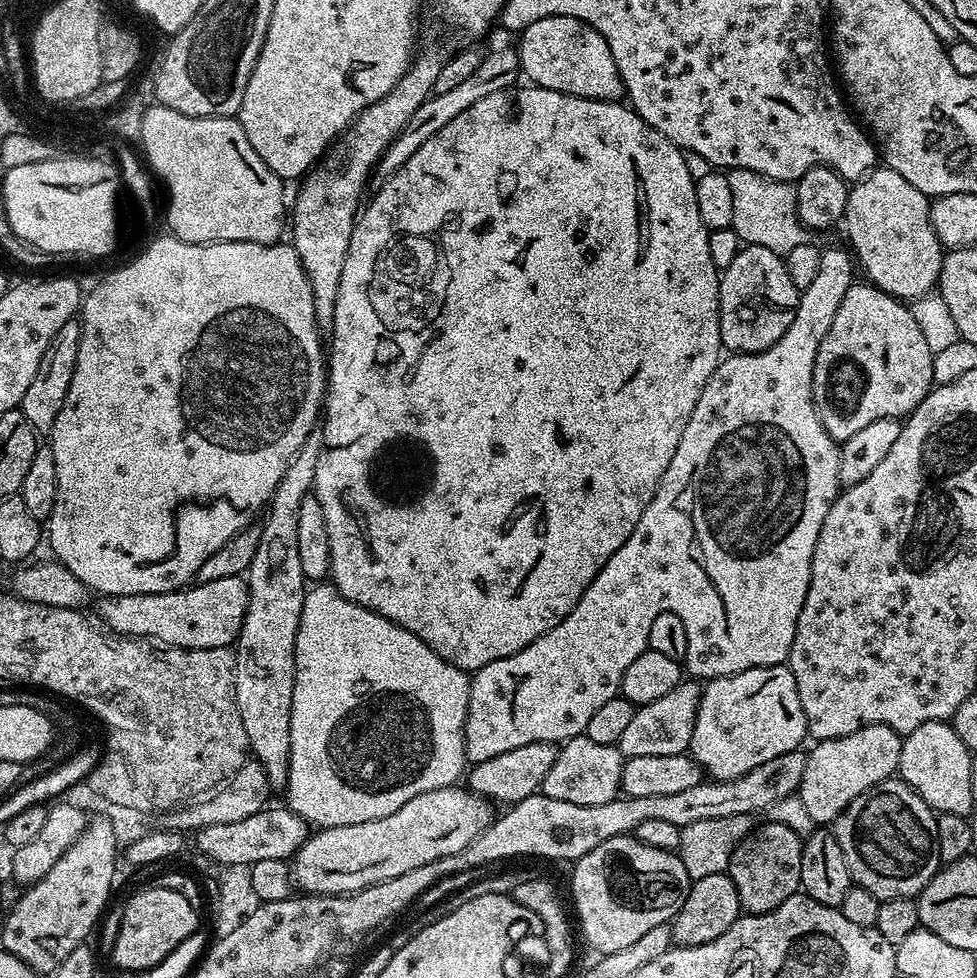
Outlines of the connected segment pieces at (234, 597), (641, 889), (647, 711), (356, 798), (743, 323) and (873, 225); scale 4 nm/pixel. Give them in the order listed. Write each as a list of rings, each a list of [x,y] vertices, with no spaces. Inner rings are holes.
[[[241,577],[218,578],[218,582],[199,582],[174,592],[162,594],[134,594],[133,596],[105,596],[99,601],[100,616],[107,631],[129,638],[155,642],[169,648],[228,648],[235,645],[242,630],[248,609],[248,585]]]
[[[632,834],[615,836],[602,846],[594,846],[571,868],[572,900],[580,919],[578,932],[596,954],[626,950],[642,934],[650,934],[654,926],[675,920],[690,887],[688,871],[676,852],[646,846]]]
[[[681,679],[674,690],[669,690],[664,697],[655,702],[646,702],[639,705],[630,718],[630,723],[622,734],[618,745],[620,753],[626,758],[655,758],[656,755],[678,754],[685,755],[692,747],[692,735],[694,724],[698,718],[698,706],[700,705],[701,685],[695,679]]]
[[[320,582],[309,587],[304,594],[302,618],[296,635],[296,681],[292,695],[290,710],[290,770],[288,771],[288,787],[286,789],[287,807],[297,812],[303,820],[317,829],[334,826],[350,826],[358,822],[370,822],[378,818],[386,818],[386,814],[394,814],[410,798],[418,798],[418,794],[426,794],[430,790],[451,788],[456,780],[466,772],[466,741],[464,723],[468,717],[470,702],[469,673],[458,666],[442,659],[426,642],[422,642],[414,632],[406,630],[392,619],[380,616],[368,608],[350,602],[335,586],[328,582]]]
[[[749,244],[720,272],[720,342],[729,353],[764,352],[790,326],[800,305],[801,289],[790,282],[781,253]]]
[[[877,166],[849,187],[848,201],[844,211],[842,228],[848,231],[847,243],[855,259],[864,267],[869,281],[886,294],[895,296],[901,302],[919,300],[939,285],[942,262],[946,255],[938,234],[930,222],[930,200],[921,190],[906,182],[901,174],[887,166]]]

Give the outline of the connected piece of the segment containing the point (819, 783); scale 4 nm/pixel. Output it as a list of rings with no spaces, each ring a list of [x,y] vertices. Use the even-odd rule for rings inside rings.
[[[866,724],[854,730],[854,734],[813,743],[812,752],[807,753],[806,770],[802,774],[798,793],[813,825],[831,825],[844,813],[844,808],[858,798],[858,794],[895,777],[900,767],[903,745],[901,733],[881,724]]]

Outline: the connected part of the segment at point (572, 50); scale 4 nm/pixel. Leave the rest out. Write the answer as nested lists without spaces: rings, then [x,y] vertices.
[[[551,16],[526,26],[519,33],[520,72],[525,81],[546,90],[558,90],[578,98],[619,101],[625,95],[614,54],[606,46],[606,38],[578,18]]]

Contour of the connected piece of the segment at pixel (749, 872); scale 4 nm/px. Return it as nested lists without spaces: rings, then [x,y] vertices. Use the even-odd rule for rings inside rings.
[[[767,822],[761,828],[753,827],[748,835],[737,844],[728,863],[728,877],[738,886],[738,898],[745,913],[757,916],[772,912],[786,898],[801,891],[802,874],[802,837],[790,830],[790,826]]]

